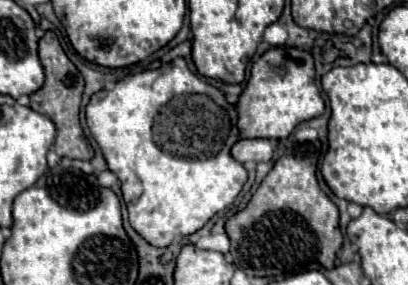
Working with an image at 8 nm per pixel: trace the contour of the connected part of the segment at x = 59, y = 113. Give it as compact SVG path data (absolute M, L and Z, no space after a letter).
M54 32L44 34L44 38L40 40L38 50L40 50L40 60L44 64L44 70L46 70L46 82L38 92L34 92L30 96L30 108L44 114L44 116L48 116L56 124L58 134L56 134L56 142L54 142L54 152L58 156L76 158L76 160L92 160L94 150L92 150L90 142L84 138L80 118L78 118L82 92L84 92L84 78L78 72L78 68L64 54L64 50L62 50L62 46L60 46Z

